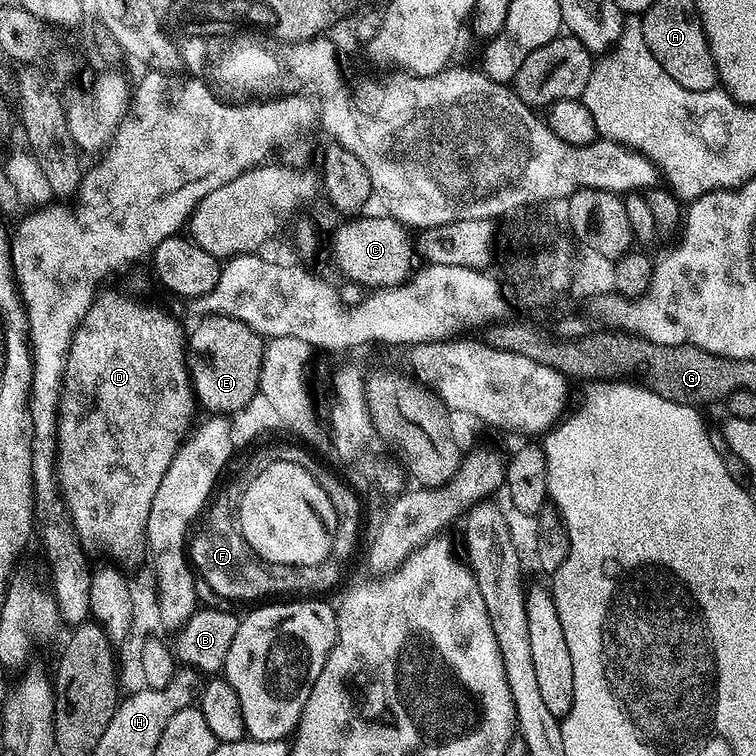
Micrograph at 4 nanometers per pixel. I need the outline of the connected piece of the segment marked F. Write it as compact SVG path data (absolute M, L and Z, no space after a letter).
M218 496L215 497L216 505L214 500L203 513L202 523L195 529L190 540L190 563L199 579L208 583L214 595L224 600L260 602L265 598L284 598L289 594L328 594L324 592L341 583L336 577L336 568L320 568L317 564L305 568L298 568L295 564L269 564L265 557L258 555L244 540L233 501L231 504L226 497Z

